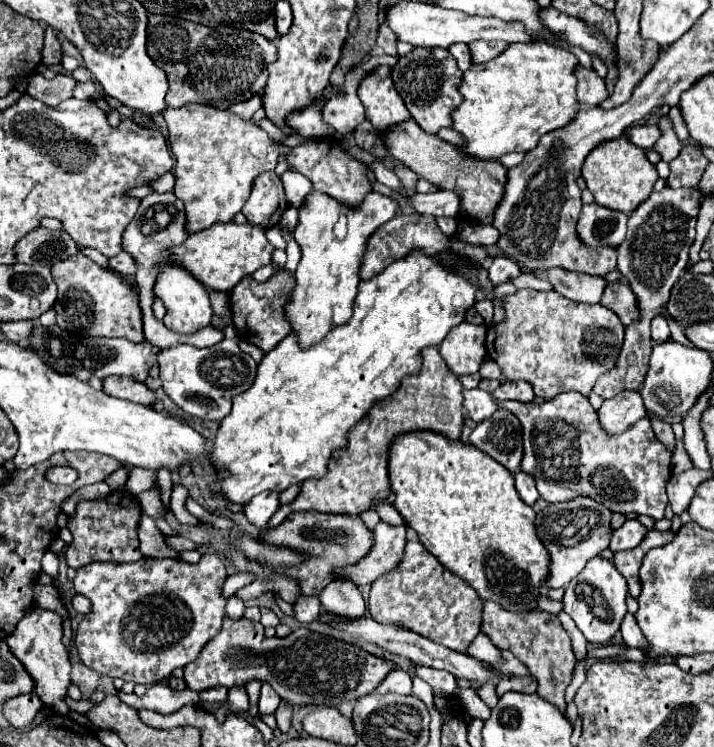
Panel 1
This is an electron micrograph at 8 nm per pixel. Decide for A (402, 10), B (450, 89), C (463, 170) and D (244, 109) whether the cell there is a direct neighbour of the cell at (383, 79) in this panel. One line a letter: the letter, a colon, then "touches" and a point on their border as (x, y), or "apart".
A: apart
B: touches (399, 94)
C: touches (393, 126)
D: apart

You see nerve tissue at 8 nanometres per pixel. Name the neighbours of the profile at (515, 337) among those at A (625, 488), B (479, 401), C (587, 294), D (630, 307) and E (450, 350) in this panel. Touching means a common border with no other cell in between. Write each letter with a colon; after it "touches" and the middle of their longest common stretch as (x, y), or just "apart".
A: touches (561, 393)
B: apart
C: touches (573, 300)
D: touches (613, 312)
E: touches (486, 342)

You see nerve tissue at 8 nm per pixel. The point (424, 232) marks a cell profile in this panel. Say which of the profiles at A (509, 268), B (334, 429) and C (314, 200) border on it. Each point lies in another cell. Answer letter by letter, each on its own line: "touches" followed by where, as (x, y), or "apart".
A: touches (488, 276)
B: touches (426, 257)
C: touches (366, 244)

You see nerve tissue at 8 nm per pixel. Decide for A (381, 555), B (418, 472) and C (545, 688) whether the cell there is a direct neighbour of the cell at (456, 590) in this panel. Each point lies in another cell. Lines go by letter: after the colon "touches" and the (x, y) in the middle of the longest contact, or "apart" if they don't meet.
A: touches (394, 566)
B: touches (451, 571)
C: touches (482, 616)

